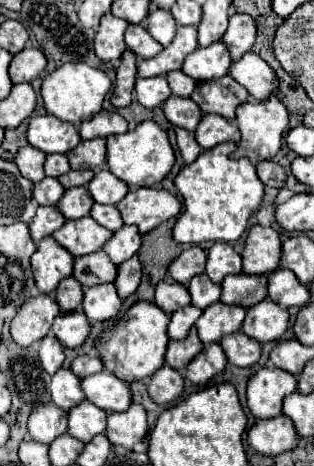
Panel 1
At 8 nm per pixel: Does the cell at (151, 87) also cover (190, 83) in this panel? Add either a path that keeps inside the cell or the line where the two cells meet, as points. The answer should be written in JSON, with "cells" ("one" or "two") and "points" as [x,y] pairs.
{"cells":"two","points":[[165,76],[166,80],[168,81],[168,84],[170,85],[170,90],[172,90],[173,92],[173,95]]}

